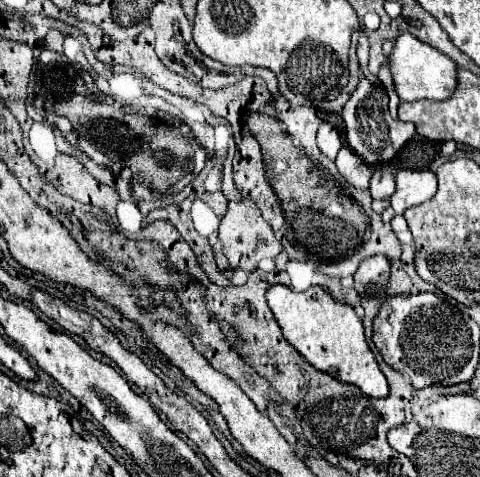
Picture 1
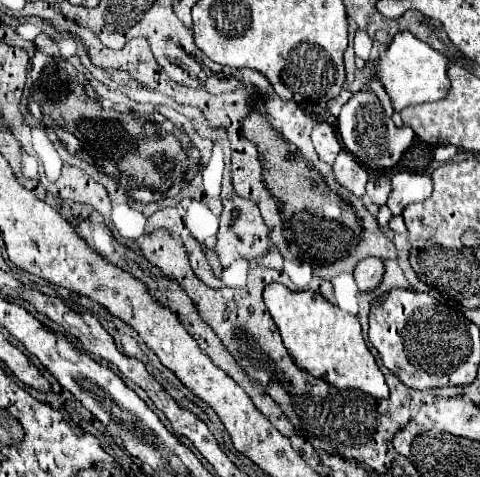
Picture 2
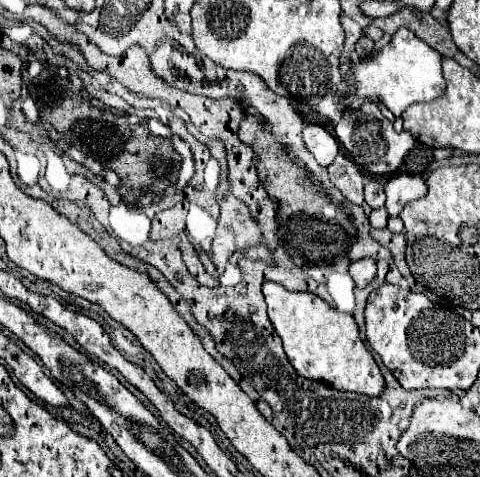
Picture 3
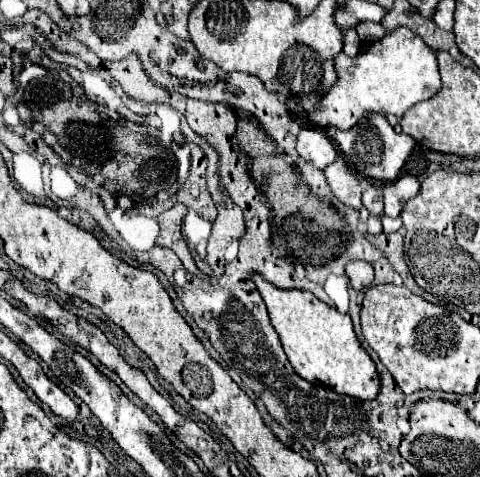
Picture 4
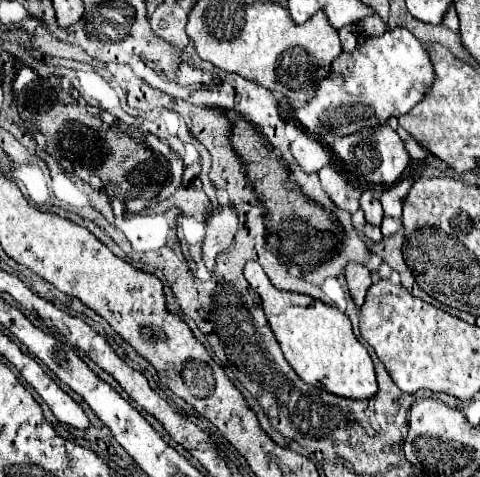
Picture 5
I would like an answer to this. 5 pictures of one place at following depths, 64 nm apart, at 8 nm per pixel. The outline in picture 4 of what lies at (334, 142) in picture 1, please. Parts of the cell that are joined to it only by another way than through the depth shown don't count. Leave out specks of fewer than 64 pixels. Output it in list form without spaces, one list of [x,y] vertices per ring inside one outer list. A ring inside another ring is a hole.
[[[302,128],[296,140],[296,152],[306,160],[312,162],[316,168],[324,170],[332,160],[336,160],[334,144],[320,132],[318,128]]]

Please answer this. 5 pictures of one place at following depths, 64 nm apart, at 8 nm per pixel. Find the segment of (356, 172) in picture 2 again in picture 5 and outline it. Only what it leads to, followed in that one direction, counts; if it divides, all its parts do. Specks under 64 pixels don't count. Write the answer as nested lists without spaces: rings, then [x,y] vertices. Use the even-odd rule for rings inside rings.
[[[328,164],[326,168],[322,168],[318,172],[322,190],[330,196],[330,200],[334,202],[334,206],[338,206],[340,210],[346,210],[350,214],[354,214],[360,206],[358,206],[358,198],[360,198],[360,190],[354,188],[340,172],[340,168],[336,164]]]

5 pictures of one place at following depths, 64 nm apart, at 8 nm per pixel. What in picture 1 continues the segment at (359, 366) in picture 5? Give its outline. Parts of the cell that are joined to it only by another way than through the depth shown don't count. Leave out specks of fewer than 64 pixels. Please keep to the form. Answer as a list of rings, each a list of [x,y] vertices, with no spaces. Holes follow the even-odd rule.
[[[274,284],[268,288],[266,302],[276,322],[280,324],[288,344],[292,344],[310,366],[330,374],[340,382],[358,386],[362,392],[366,392],[372,398],[388,396],[386,376],[380,372],[378,362],[370,346],[366,344],[362,320],[348,304],[336,302],[320,286],[308,288],[306,292],[292,292],[288,286],[282,284]]]

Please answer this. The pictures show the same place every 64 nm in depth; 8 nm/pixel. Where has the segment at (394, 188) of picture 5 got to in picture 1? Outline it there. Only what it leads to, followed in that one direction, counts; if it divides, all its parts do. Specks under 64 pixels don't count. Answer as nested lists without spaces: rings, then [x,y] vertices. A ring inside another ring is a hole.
[[[398,170],[396,192],[390,196],[390,206],[396,214],[406,208],[430,200],[436,194],[436,176],[428,170]]]

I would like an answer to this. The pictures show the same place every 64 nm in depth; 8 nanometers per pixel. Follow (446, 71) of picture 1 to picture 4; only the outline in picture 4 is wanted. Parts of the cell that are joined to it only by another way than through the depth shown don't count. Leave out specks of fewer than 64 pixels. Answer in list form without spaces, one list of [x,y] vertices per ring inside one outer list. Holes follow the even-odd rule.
[[[396,28],[388,32],[382,40],[362,46],[356,58],[340,52],[334,62],[336,84],[322,94],[316,110],[308,112],[306,122],[316,128],[334,126],[338,130],[348,130],[360,122],[360,116],[368,112],[376,114],[396,114],[398,118],[414,104],[428,100],[436,90],[440,90],[440,74],[436,68],[436,52],[426,46],[426,42],[414,34],[410,28]]]

